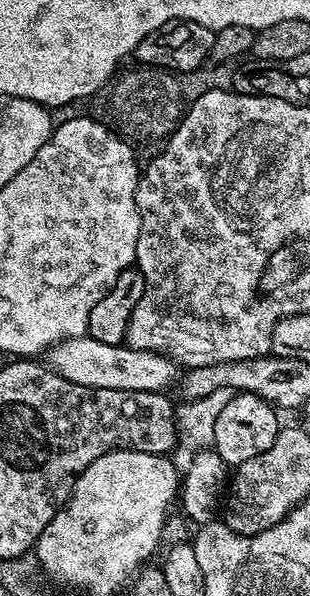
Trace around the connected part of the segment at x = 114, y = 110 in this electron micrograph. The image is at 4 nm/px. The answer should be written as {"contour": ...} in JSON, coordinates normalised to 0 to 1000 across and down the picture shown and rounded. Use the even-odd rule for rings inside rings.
{"contour":[[[455,107],[435,112],[435,117],[397,116],[358,131],[332,149],[287,166],[284,178],[287,190],[319,206],[355,205],[352,216],[365,223],[448,247],[484,245],[494,238],[532,240],[613,185],[613,176],[645,168],[658,154],[739,151],[755,143],[755,111],[742,107],[668,107],[645,117],[606,121]]]}

